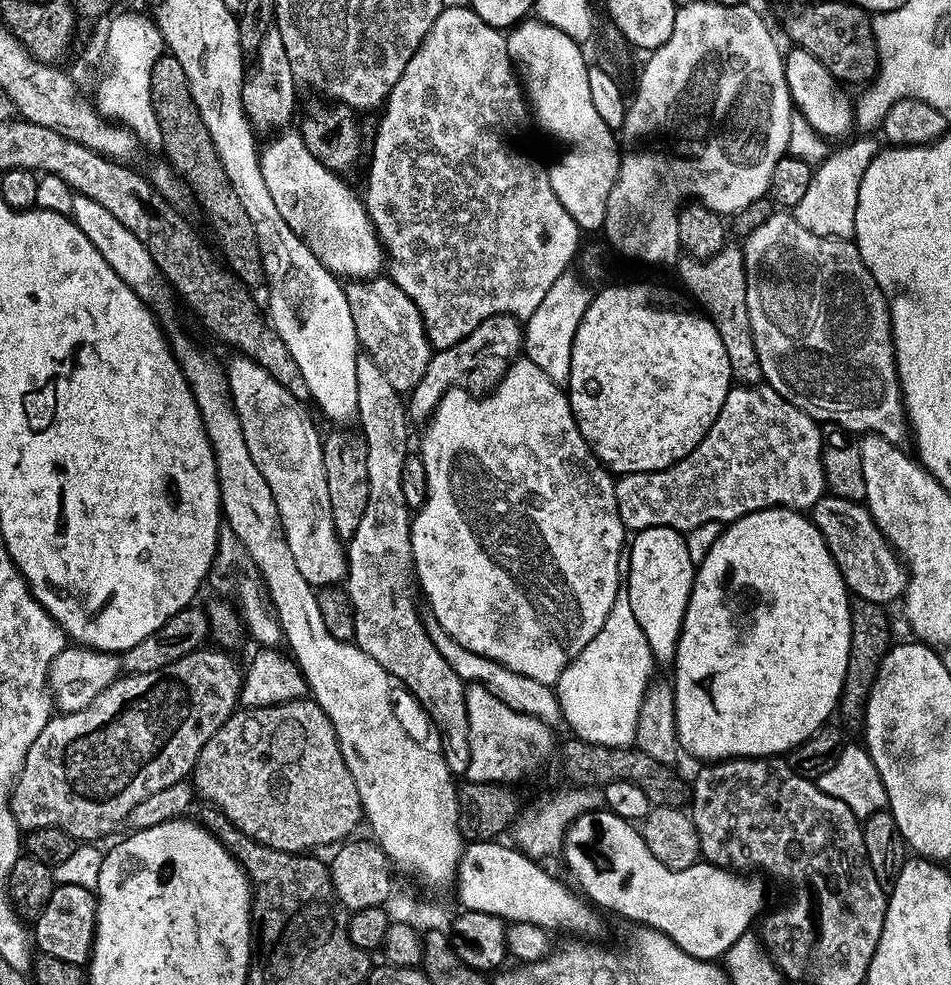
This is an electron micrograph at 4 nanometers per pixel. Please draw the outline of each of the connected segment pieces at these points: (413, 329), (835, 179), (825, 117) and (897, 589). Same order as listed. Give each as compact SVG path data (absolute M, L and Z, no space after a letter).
M382 277L349 281L345 285L348 304L361 349L370 354L371 363L396 392L408 394L425 373L432 347L416 304L391 277Z
M864 134L861 136L864 136L861 140L856 140L853 144L838 149L837 152L836 149L829 151L828 155L813 167L810 187L807 188L806 195L802 197L802 202L798 202L798 206L794 209L796 220L802 222L802 226L806 226L806 230L810 230L819 236L834 236L837 238L848 238L855 233L858 186L862 186L862 178L866 174L866 168L870 166L870 162L874 162L874 158L882 150L881 141L879 139L876 141L872 137L875 135Z
M795 46L791 47L790 50L784 56L784 73L786 74L786 82L792 95L795 111L799 115L804 116L806 122L810 122L813 130L822 137L833 138L832 136L844 136L848 131L853 131L854 100L853 97L848 97L849 89L841 81L836 80L834 74L830 74L830 70L826 70L826 66L822 66L822 62L818 62L818 58L814 58L809 51Z
M825 494L810 510L810 518L814 526L822 534L838 570L844 575L844 584L853 597L869 600L875 604L891 605L891 600L899 601L908 585L908 569L904 561L897 556L891 542L884 536L882 530L874 522L870 510L859 500L843 500L831 494Z

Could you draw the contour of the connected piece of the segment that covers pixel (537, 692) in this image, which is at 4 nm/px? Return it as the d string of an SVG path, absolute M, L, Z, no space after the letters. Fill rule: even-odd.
M427 613L424 616L424 629L430 635L430 640L434 642L434 646L438 647L438 652L442 654L446 662L449 662L451 668L461 680L487 686L496 697L506 702L512 709L524 712L528 716L538 716L540 720L547 722L549 726L556 726L556 723L559 722L560 724L563 721L560 700L551 685L522 675L510 667L504 667L504 665L496 663L484 655L474 654L473 651L466 649L461 643L456 642L454 638L446 634L446 630L442 628L432 613Z

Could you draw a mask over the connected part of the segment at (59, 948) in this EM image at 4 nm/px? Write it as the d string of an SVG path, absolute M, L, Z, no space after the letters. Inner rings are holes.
M57 884L50 894L50 902L35 917L34 944L43 955L62 958L62 962L87 965L92 958L92 943L96 937L95 891L86 886Z

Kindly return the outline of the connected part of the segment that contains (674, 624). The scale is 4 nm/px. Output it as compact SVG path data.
M654 526L631 537L626 548L626 591L630 607L657 665L671 665L676 658L676 643L682 630L692 583L697 565L692 563L690 550L686 550L685 533L666 526Z

